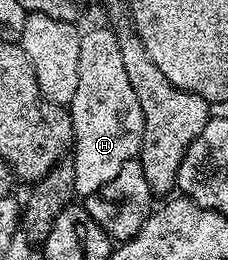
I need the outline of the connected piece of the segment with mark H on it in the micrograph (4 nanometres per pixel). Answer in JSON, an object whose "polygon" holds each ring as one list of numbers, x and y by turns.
{"polygon":[[94,27,81,37,77,74,79,87,75,87,75,95,67,108,73,120,71,160,75,171,75,194,84,199,111,183,111,179,119,175,119,167,140,154,145,116,127,80,123,55,112,28]]}

